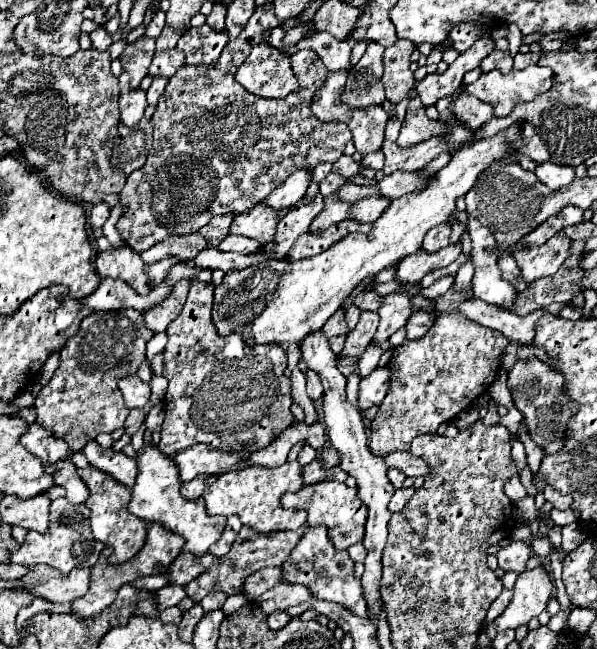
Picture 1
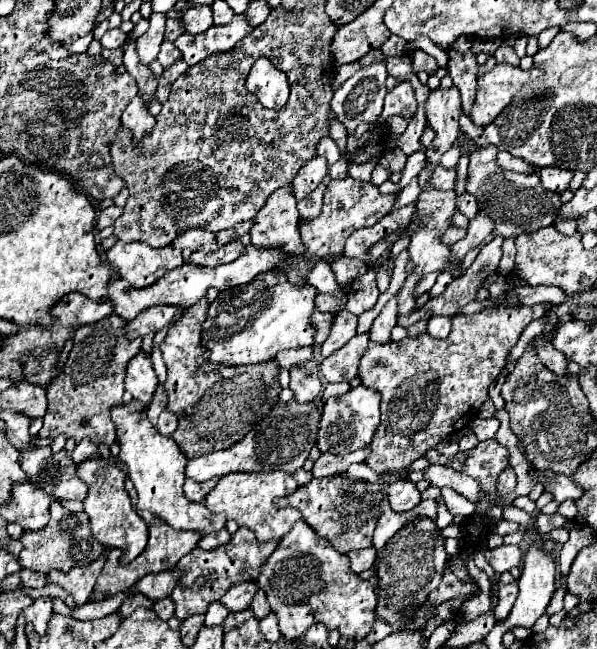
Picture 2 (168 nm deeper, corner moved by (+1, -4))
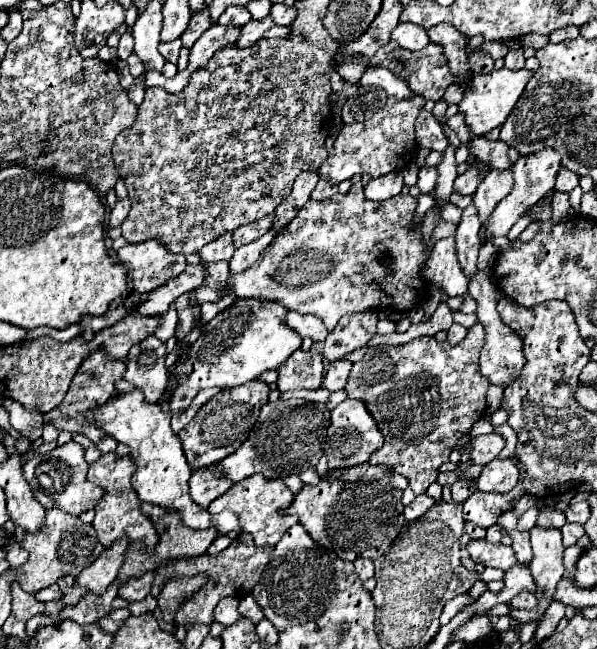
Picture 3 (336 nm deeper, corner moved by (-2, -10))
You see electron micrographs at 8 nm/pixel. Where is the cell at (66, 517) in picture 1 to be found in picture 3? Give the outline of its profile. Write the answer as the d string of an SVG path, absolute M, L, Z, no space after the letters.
M58 509L46 511L46 523L42 531L28 533L26 529L16 527L14 539L30 553L28 561L14 571L14 581L18 581L20 587L28 593L34 593L42 587L50 587L60 577L68 577L68 575L76 577L82 569L94 563L104 551L104 545L98 543L98 537L92 525L86 525L76 515L70 515Z

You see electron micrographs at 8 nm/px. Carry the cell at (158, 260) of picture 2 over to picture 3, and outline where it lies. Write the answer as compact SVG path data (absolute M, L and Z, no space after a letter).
M156 239L144 243L128 243L118 251L118 259L126 265L132 287L138 293L150 293L184 271L184 255L166 251Z

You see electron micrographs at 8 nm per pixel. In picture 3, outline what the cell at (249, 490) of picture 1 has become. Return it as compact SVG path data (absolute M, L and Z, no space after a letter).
M250 475L238 483L234 483L224 495L214 499L208 507L210 513L220 513L224 509L230 509L232 513L238 515L240 529L250 533L254 543L258 547L264 545L276 545L284 531L288 531L290 525L298 523L298 515L286 515L284 509L290 507L294 495L292 491L284 485L282 479L264 479L262 475Z

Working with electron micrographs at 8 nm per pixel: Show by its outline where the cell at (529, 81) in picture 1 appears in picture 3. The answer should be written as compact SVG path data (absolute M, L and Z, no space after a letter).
M494 69L488 74L474 74L472 87L464 91L464 99L460 101L460 111L466 117L466 125L472 129L474 135L484 135L494 129L500 127L506 121L506 115L510 115L514 103L518 101L518 97L522 95L528 79L532 77L530 71L520 69L512 71L510 69Z

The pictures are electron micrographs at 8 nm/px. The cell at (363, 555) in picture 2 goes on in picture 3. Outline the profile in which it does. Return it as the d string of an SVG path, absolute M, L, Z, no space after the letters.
M360 557L360 559L354 561L354 567L356 567L356 573L360 575L362 581L366 581L366 579L370 579L374 575L374 561L370 561L370 559Z

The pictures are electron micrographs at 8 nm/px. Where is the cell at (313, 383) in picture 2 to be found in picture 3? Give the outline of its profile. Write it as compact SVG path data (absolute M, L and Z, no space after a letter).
M294 351L282 367L278 367L278 389L282 393L294 389L320 389L324 377L324 359L316 351Z

